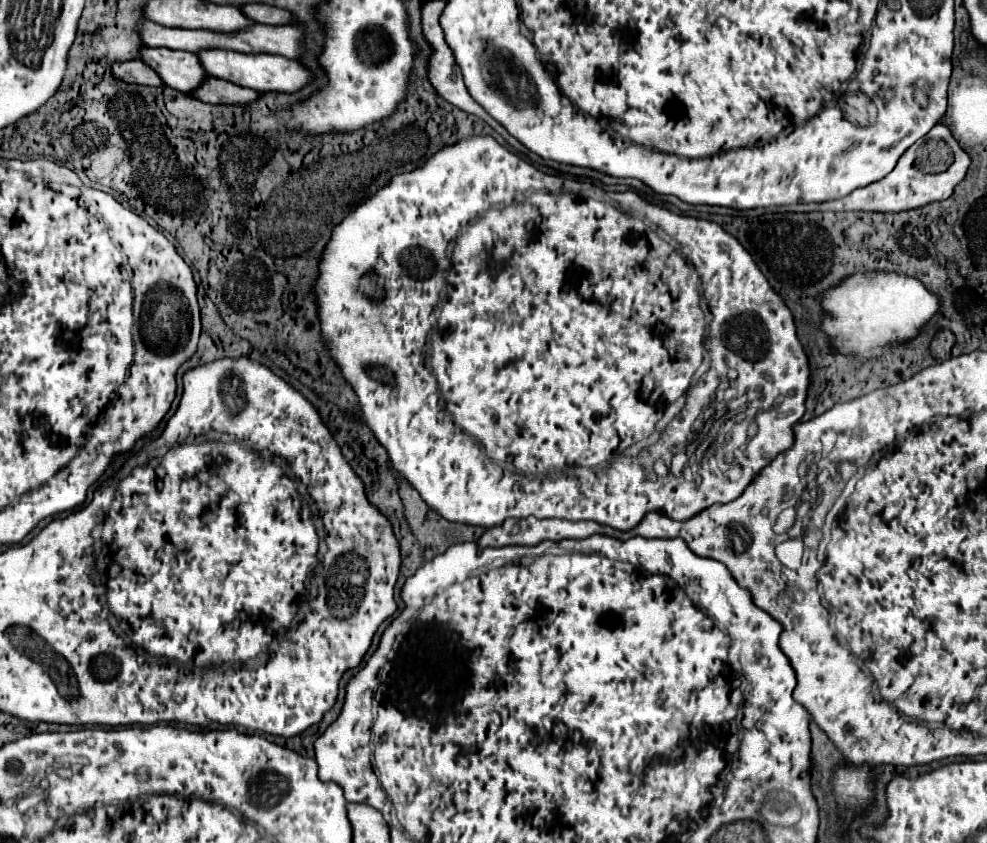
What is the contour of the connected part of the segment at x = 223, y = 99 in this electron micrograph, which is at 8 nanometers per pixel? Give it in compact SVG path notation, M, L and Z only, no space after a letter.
M208 76L196 90L192 90L190 96L198 98L202 102L208 102L208 104L244 104L244 102L256 100L258 92L236 86L228 80Z

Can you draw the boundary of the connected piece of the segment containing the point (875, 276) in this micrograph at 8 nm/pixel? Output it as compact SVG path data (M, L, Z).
M870 272L856 274L844 284L832 288L824 298L824 310L828 312L824 332L838 352L856 352L862 358L876 358L886 344L914 338L918 328L938 312L938 296L926 290L924 284L912 276Z

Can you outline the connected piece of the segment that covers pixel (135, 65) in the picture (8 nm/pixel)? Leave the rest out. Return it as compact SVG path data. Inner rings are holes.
M128 60L128 62L114 62L112 64L112 76L130 82L130 84L146 84L146 86L164 86L162 80L156 76L152 68L142 64L140 60Z

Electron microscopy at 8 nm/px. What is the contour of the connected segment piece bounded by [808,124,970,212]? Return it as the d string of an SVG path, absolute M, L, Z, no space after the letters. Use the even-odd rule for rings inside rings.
M936 124L924 138L916 140L906 152L904 158L896 164L892 174L884 176L880 182L874 182L872 186L864 186L860 190L854 190L854 194L848 194L838 200L828 200L820 204L808 204L808 212L814 210L840 210L840 212L904 212L912 208L926 206L936 200L944 200L952 194L954 186L962 182L966 170L970 166L968 154L958 146L954 136L944 124Z

